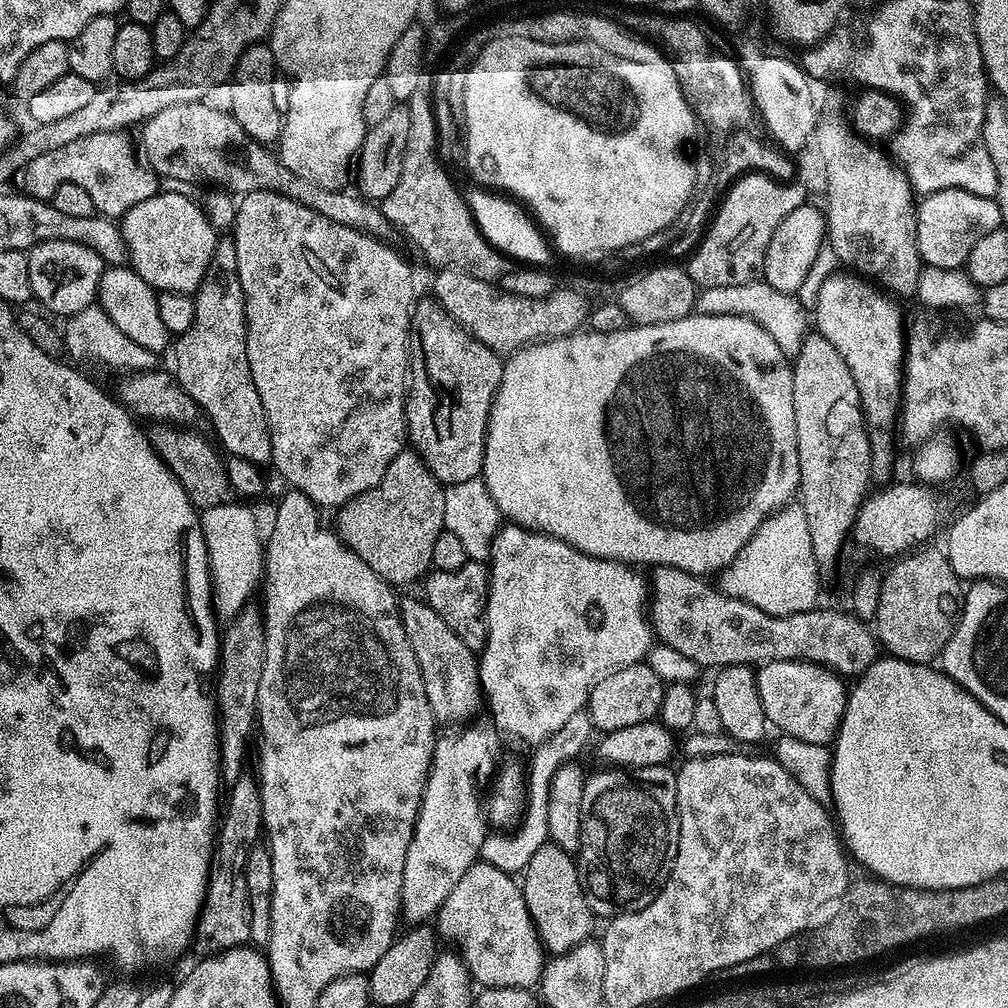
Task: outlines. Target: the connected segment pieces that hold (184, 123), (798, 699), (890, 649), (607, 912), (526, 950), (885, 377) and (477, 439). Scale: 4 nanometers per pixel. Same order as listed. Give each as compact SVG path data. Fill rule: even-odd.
M204 100L178 102L178 106L170 106L139 125L140 140L138 136L134 149L148 171L163 179L165 176L168 180L181 180L184 184L214 184L210 186L232 194L277 192L310 206L310 210L330 218L330 222L350 226L383 241L393 235L392 223L382 214L379 203L365 200L359 194L351 196L340 188L323 188L294 174L271 147L250 138L250 134L238 126L231 111L224 109L223 112L208 103Z
M775 660L759 665L756 672L758 694L769 725L777 728L777 733L827 746L835 741L846 710L849 689L844 684L835 673L805 660Z
M921 546L897 559L896 564L880 580L880 597L874 619L874 631L879 647L887 655L896 656L906 662L931 665L932 660L943 653L952 636L954 621L962 604L962 581L954 574L948 561L947 551L932 546Z
M659 764L658 766L646 766L631 770L604 770L608 772L596 772L587 777L582 790L582 838L580 839L580 851L575 857L576 867L580 869L580 881L584 887L584 896L588 899L589 906L597 917L611 918L621 916L627 912L642 910L642 906L650 906L656 895L662 890L666 878L670 878L670 870L674 858L678 854L678 814L676 813L676 772L671 767Z
M477 862L462 874L450 898L434 916L441 941L449 940L468 967L468 975L484 988L526 988L539 985L546 953L536 933L530 910L526 910L524 889L509 873Z
M835 272L822 284L812 314L817 333L828 340L846 362L859 392L865 421L871 427L886 426L891 421L893 423L899 413L900 393L903 392L906 324L903 324L902 312L895 302L898 303L867 279L850 272Z
M421 299L412 309L410 333L410 383L406 388L404 420L408 423L407 443L420 455L422 462L447 486L477 479L484 467L484 439L488 429L488 412L504 373L501 353L478 342L435 299Z

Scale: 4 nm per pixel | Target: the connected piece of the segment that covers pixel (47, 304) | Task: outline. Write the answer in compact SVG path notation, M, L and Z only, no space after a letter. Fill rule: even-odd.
M51 240L35 244L27 253L32 295L35 303L41 304L41 309L49 308L44 310L53 317L67 318L97 303L100 279L106 265L102 258L98 258L98 254L94 254L94 250L90 250L90 246L82 246L78 242Z

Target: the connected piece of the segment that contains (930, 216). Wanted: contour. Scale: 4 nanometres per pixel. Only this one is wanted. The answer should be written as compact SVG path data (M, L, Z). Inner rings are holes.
M938 190L927 193L916 204L916 241L925 265L964 268L970 249L990 230L1002 226L1000 207L991 196L970 194L970 190Z

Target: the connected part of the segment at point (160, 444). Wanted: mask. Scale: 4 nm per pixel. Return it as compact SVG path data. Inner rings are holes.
M156 422L147 429L146 435L152 449L159 454L174 478L178 478L182 490L186 490L186 498L190 498L197 510L233 503L234 493L230 482L224 477L223 467L212 468L212 448L208 445L207 438L192 431L196 430L181 430L175 424Z

